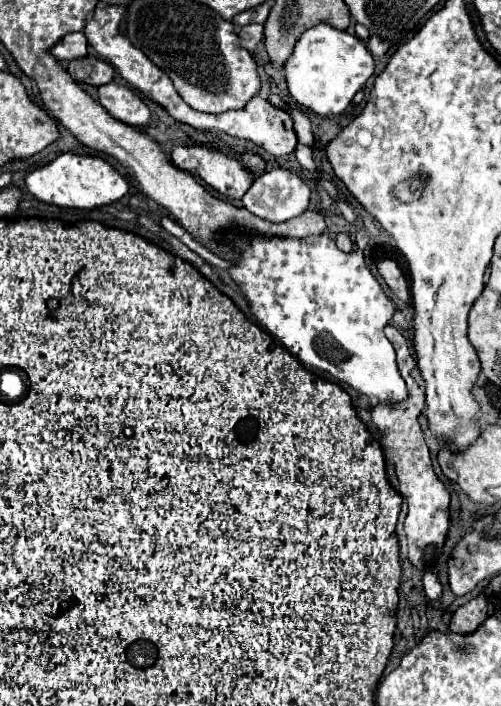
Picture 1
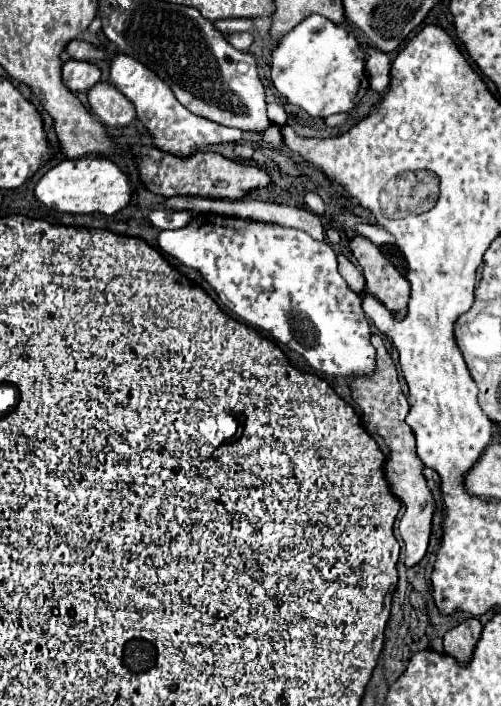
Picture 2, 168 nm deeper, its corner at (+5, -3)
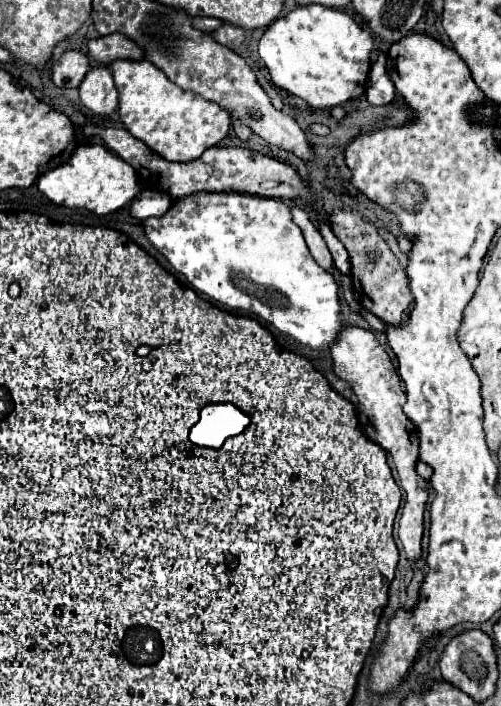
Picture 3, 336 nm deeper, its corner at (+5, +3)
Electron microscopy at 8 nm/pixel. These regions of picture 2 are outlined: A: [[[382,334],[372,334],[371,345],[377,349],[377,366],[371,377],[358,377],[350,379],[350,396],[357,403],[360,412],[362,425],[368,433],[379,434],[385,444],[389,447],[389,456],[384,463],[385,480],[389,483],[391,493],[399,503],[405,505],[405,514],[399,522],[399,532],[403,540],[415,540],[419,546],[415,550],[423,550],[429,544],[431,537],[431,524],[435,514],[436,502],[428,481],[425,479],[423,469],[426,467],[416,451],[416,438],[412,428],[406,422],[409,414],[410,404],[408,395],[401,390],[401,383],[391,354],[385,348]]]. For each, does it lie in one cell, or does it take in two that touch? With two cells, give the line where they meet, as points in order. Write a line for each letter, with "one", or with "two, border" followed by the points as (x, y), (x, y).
A: one

